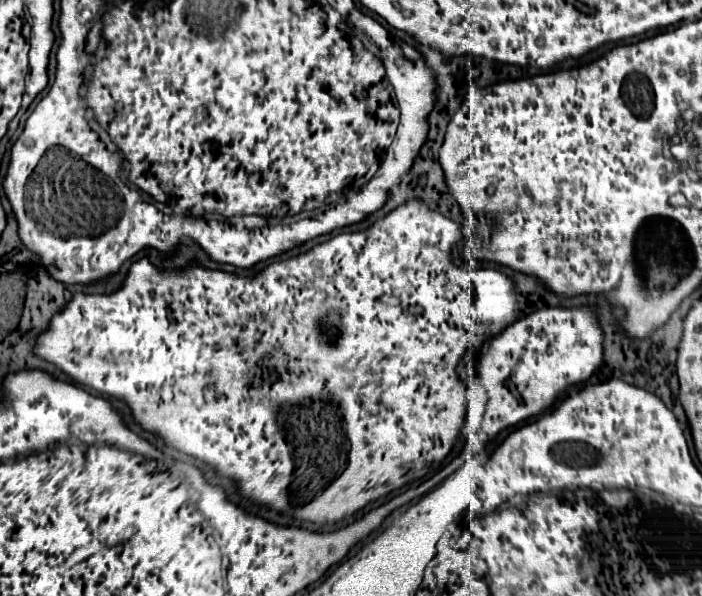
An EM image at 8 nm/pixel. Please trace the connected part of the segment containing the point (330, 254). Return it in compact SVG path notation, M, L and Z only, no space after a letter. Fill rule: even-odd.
M408 199L388 215L380 217L368 229L340 233L292 259L274 261L254 277L242 277L238 273L226 273L220 269L206 269L196 261L180 271L164 271L152 265L150 257L142 257L140 261L132 263L122 287L116 291L98 295L82 291L74 293L64 309L60 309L50 319L48 327L36 335L32 353L52 363L66 377L70 377L72 383L124 401L130 407L134 421L142 429L160 435L168 447L174 447L180 453L210 465L218 477L234 481L244 499L256 505L264 505L280 515L292 517L294 521L334 525L364 509L366 505L404 487L404 475L418 459L424 459L426 465L432 465L436 461L442 463L450 455L466 427L470 409L470 397L466 393L468 387L456 369L462 367L464 355L468 351L478 353L482 349L482 341L490 341L516 321L516 285L508 275L496 269L466 269L452 263L452 249L462 239L464 223L436 213L424 199ZM184 277L192 277L192 285ZM166 305L172 310L172 320L166 315ZM273 374L280 375L276 383L270 381L269 376Z

